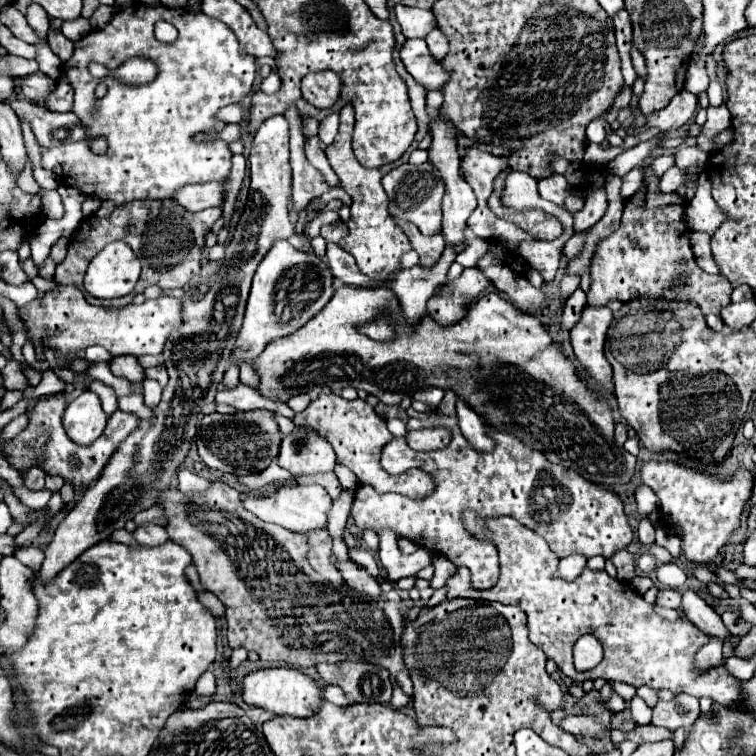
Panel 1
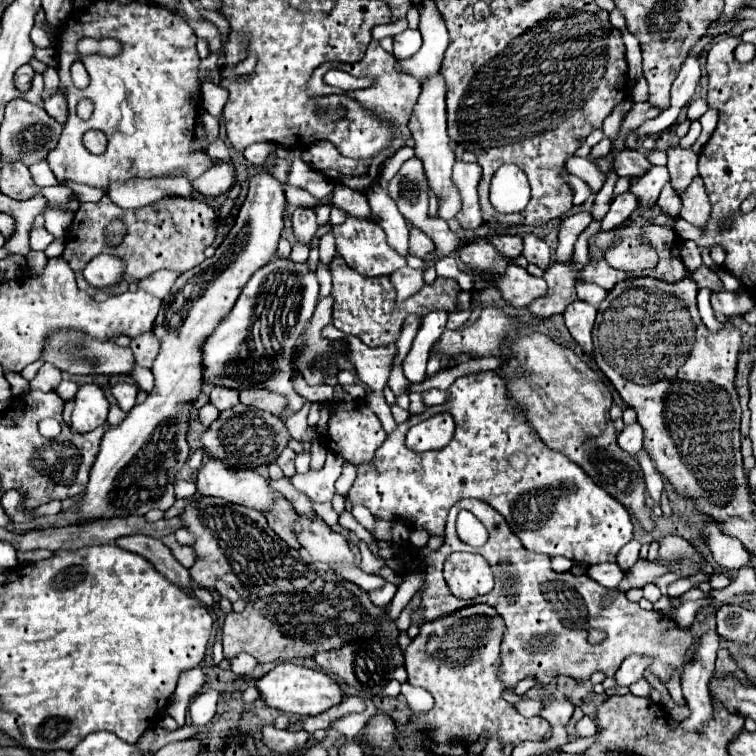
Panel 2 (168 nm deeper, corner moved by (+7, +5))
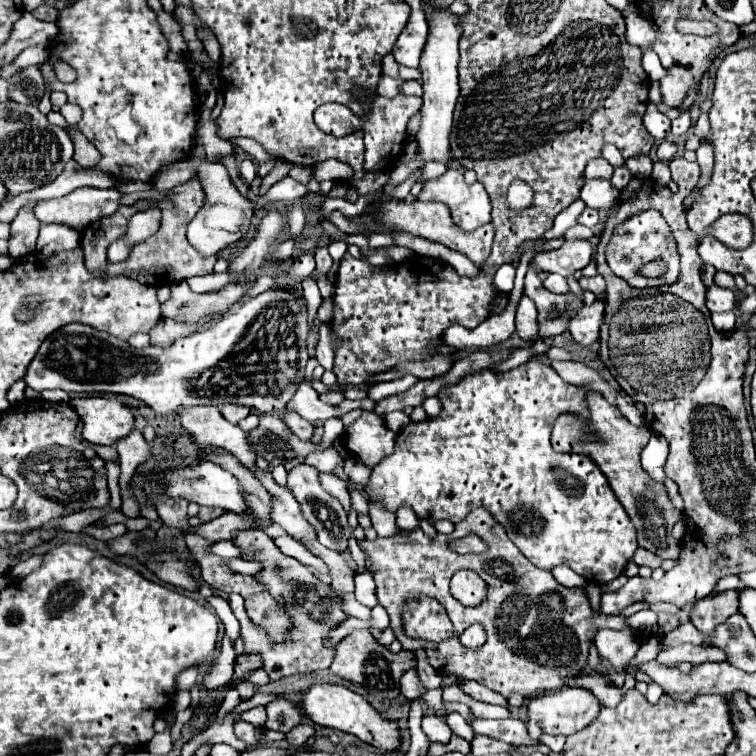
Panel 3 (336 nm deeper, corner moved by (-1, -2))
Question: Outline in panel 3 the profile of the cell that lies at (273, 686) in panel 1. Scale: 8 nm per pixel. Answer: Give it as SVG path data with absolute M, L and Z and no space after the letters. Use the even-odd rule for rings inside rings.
M313 685L303 695L303 701L299 705L305 711L305 715L311 717L317 725L333 727L333 729L351 733L359 741L363 741L367 745L373 745L373 747L377 747L381 751L387 751L387 753L397 751L401 747L399 725L395 721L389 721L389 719L381 717L381 713L377 709L373 709L369 701L365 701L361 695L353 693L351 689L347 689L343 685Z

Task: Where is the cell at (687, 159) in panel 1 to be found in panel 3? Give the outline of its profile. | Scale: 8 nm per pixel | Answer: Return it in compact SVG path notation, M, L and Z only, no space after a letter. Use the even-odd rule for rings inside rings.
M643 155L643 157L635 157L635 159L627 159L627 169L639 177L639 175L651 175L651 169L653 169L653 161L649 155Z

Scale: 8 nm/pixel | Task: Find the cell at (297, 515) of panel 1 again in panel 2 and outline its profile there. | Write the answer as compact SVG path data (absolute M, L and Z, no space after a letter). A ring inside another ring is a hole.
M207 460L197 472L197 492L219 496L231 504L269 512L277 500L273 488L263 476L251 470L231 470L219 460Z

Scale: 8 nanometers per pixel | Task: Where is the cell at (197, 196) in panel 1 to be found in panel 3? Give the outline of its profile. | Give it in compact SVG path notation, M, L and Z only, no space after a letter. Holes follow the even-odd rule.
M81 187L65 197L39 201L33 207L33 213L41 223L63 223L73 229L81 229L95 219L113 215L119 207L119 199L121 193L117 189Z

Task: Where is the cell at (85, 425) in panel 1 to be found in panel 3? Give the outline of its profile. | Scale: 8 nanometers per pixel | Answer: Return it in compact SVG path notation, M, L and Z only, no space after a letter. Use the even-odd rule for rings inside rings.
M73 399L73 407L83 421L83 437L93 445L113 445L135 429L131 409L117 399Z

